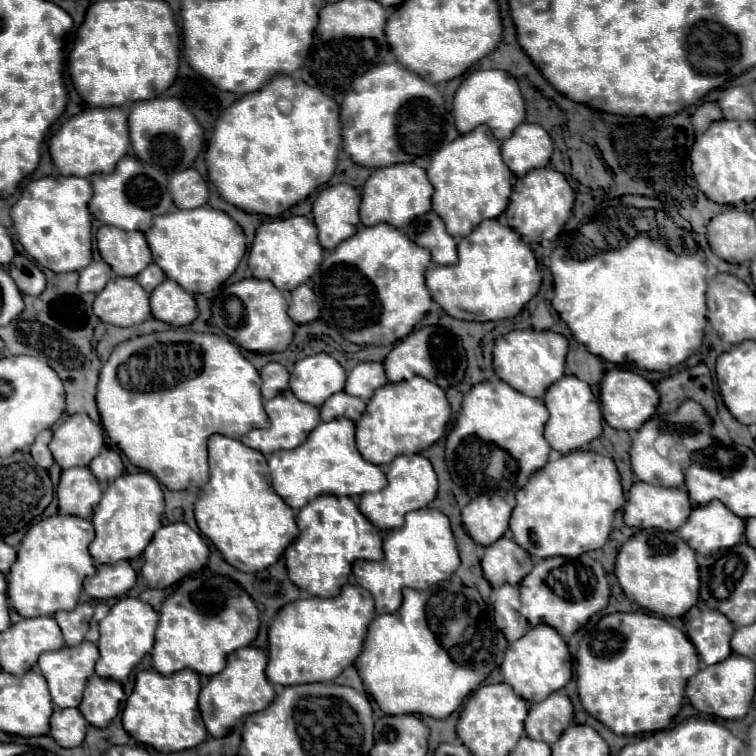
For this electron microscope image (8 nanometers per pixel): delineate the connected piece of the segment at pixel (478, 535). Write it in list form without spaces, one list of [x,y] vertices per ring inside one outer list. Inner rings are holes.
[[[476,496],[468,506],[462,508],[462,524],[476,544],[494,544],[506,530],[512,508],[502,496]]]

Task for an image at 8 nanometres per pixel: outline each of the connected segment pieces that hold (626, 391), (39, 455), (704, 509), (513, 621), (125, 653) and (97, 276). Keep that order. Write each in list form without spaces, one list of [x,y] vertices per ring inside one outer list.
[[[612,368],[606,372],[606,380],[600,386],[600,410],[604,420],[616,430],[638,430],[648,422],[658,408],[658,392],[654,386],[640,374],[624,368]]]
[[[44,430],[44,432],[40,432],[40,436],[36,436],[36,442],[32,444],[32,450],[30,450],[32,458],[34,458],[36,464],[40,464],[42,468],[50,468],[50,466],[54,464],[52,454],[50,454],[50,450],[48,450],[50,440],[52,440],[52,430]]]
[[[712,500],[706,506],[696,506],[678,534],[692,550],[710,556],[712,552],[732,548],[742,540],[744,520],[732,514],[718,500]]]
[[[504,584],[496,590],[492,590],[492,606],[494,606],[494,618],[496,626],[504,632],[508,642],[518,640],[526,632],[526,620],[518,614],[520,610],[520,596],[518,586]]]
[[[120,598],[110,608],[108,616],[100,620],[100,640],[98,640],[100,658],[96,662],[96,674],[112,678],[116,682],[126,682],[134,666],[152,650],[156,624],[158,612],[150,604],[142,602],[140,598]]]
[[[92,262],[86,268],[82,268],[78,274],[80,274],[78,288],[84,292],[98,294],[104,288],[104,284],[112,278],[112,268],[108,268],[106,262]]]

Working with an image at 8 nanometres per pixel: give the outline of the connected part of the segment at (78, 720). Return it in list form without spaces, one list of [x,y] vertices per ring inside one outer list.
[[[56,708],[50,720],[50,736],[64,748],[74,748],[84,742],[88,722],[78,708]]]

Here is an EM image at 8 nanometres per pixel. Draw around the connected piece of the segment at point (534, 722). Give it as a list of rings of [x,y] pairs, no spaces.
[[[552,692],[548,700],[530,706],[524,728],[532,740],[554,744],[560,738],[560,734],[570,726],[570,722],[572,722],[570,698],[562,692]]]

